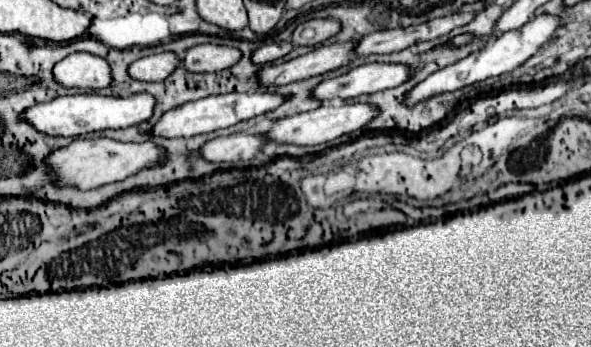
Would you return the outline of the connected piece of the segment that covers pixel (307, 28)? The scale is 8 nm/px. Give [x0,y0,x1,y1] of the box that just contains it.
[292,19,340,47]

